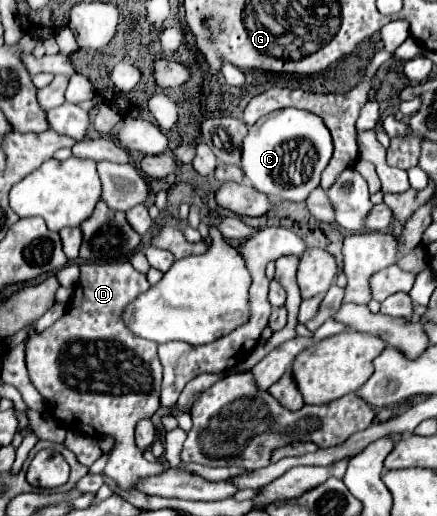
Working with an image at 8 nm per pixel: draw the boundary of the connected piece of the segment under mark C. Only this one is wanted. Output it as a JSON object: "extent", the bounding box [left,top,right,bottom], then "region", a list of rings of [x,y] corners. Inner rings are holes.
{"extent":[240,109,332,201],"region":[[[280,109],[258,119],[244,143],[240,169],[252,187],[280,201],[306,201],[320,185],[320,175],[332,157],[332,137],[322,119],[302,109]]]}

